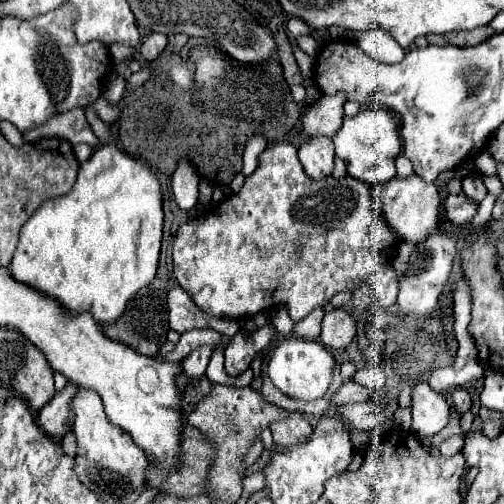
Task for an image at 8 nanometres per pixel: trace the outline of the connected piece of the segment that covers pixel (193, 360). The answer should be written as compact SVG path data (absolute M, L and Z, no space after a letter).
M215 346L209 348L197 348L193 350L185 360L183 360L183 374L189 376L189 378L201 378L205 374L205 368L209 364L209 358L211 354L215 352Z

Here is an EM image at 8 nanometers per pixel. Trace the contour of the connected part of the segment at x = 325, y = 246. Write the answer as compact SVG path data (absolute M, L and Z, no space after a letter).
M273 144L261 152L255 172L245 178L237 194L223 200L209 216L179 226L173 240L173 276L207 316L241 318L285 306L299 322L341 290L359 288L375 266L389 262L397 242L397 234L377 214L371 184L351 176L313 180L303 172L295 146Z

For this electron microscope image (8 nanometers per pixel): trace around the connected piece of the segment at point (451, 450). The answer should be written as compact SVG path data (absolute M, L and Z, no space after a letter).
M453 436L453 438L449 438L449 440L445 440L441 446L439 446L439 450L441 450L441 454L443 456L453 456L453 454L457 454L461 448L463 448L463 436Z

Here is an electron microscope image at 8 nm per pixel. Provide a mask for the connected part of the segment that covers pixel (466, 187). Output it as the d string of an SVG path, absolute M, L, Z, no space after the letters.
M471 172L469 176L465 176L465 178L463 178L463 192L465 192L469 198L481 202L481 200L487 196L487 188L485 188L485 184L483 184L481 174Z

